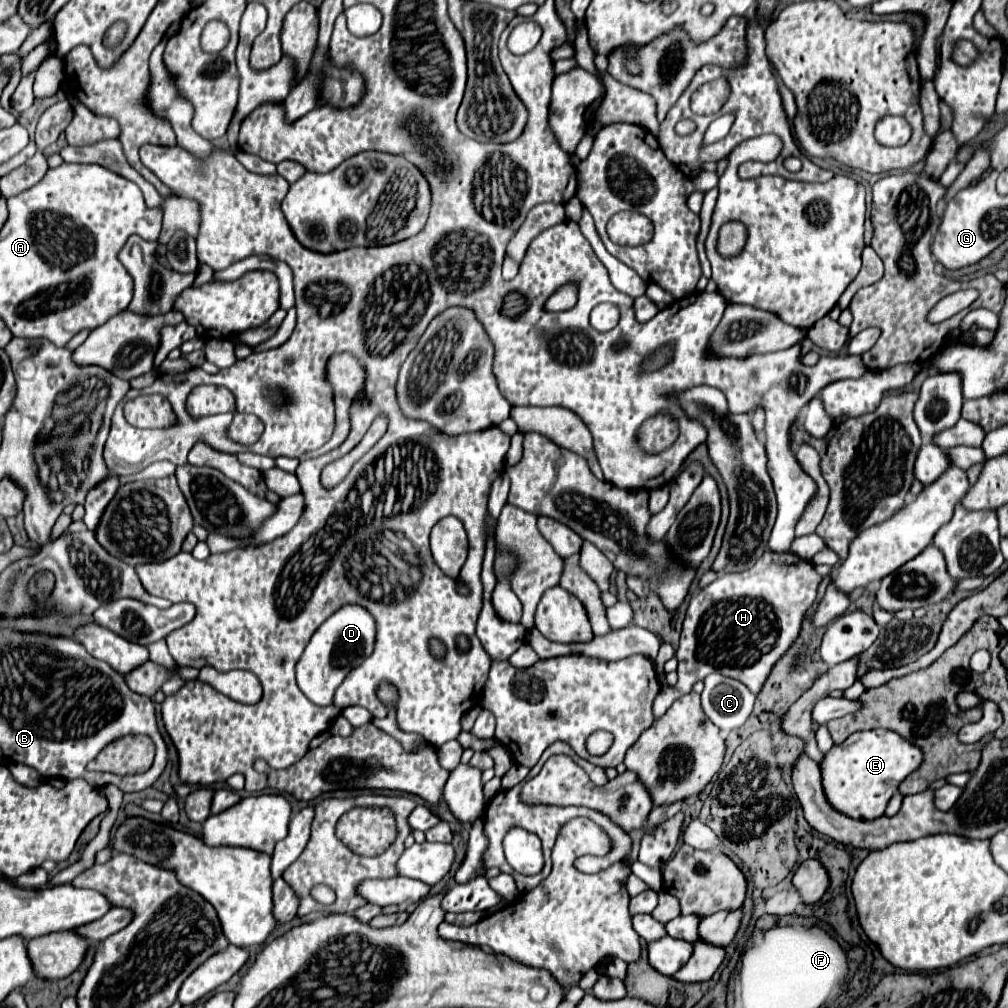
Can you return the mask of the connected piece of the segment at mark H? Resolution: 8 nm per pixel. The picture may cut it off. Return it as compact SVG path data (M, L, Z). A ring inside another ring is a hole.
M766 553L756 561L754 567L746 569L744 573L722 573L714 583L704 587L698 595L692 597L686 619L682 625L682 635L680 635L680 647L676 651L678 659L678 683L672 689L662 689L652 705L654 719L662 717L664 711L682 695L690 693L692 685L696 681L702 681L710 673L720 673L732 679L738 679L744 683L754 695L758 695L772 673L774 665L786 655L786 651L792 647L792 643L798 639L802 621L806 611L812 607L816 601L818 585L822 577L816 573L814 565L806 559L800 559L798 555L792 553Z

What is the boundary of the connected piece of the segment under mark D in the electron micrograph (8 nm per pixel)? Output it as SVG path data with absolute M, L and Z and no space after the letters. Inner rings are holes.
M346 605L338 609L310 639L308 647L304 649L298 665L296 665L296 679L302 693L316 705L332 705L336 687L344 681L348 671L354 663L364 661L370 651L374 649L374 621L366 609L356 605Z

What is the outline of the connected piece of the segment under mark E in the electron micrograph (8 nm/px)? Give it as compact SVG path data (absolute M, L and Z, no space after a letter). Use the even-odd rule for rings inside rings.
M870 729L852 733L844 743L834 745L824 755L822 785L824 793L840 813L846 813L852 819L878 819L884 815L884 809L898 791L900 783L914 773L924 761L920 747L912 745L904 737L888 729Z

